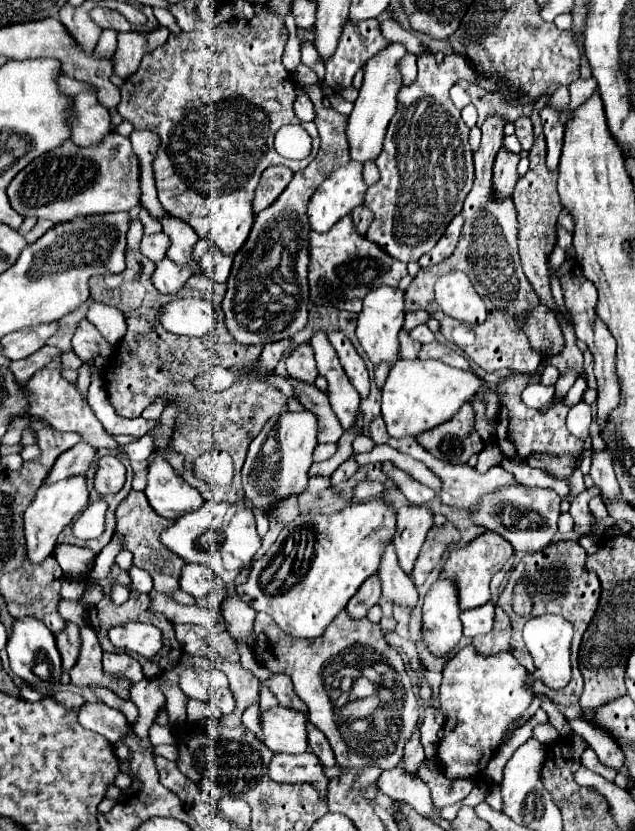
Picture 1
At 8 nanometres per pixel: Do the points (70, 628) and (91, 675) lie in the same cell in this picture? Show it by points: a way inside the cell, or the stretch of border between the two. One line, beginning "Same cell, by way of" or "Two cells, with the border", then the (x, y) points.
Two cells, with the border (68, 672), (76, 665), (77, 659), (79, 658), (79, 651), (81, 646), (79, 626)

